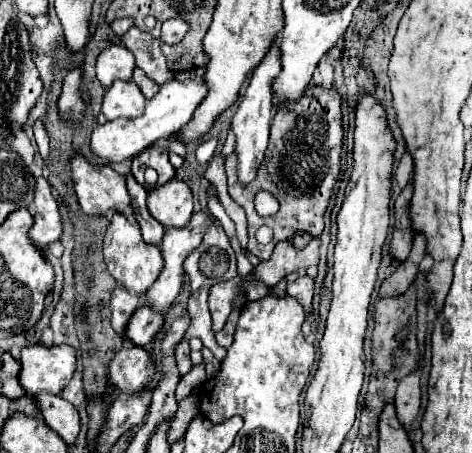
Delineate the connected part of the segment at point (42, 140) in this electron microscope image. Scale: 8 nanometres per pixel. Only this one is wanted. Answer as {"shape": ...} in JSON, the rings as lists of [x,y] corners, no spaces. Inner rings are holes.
{"shape":[[[41,120],[33,126],[33,130],[35,130],[35,142],[37,142],[37,148],[39,148],[39,152],[41,152],[41,158],[47,162],[47,160],[49,160],[49,154],[51,154],[47,130],[45,130],[45,126],[43,126]]]}

